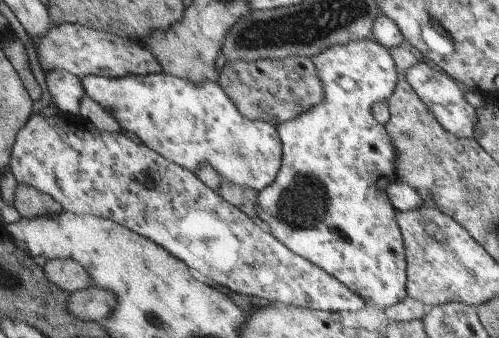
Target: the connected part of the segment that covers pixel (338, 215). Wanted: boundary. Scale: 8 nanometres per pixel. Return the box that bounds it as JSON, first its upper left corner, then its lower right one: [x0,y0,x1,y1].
[257,37,408,309]

